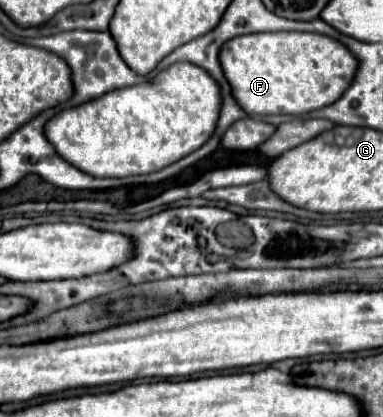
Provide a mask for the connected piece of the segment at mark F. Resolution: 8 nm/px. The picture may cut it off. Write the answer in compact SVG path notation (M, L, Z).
M264 32L232 38L220 52L232 94L248 114L308 114L334 104L352 84L358 60L338 40L310 32Z

